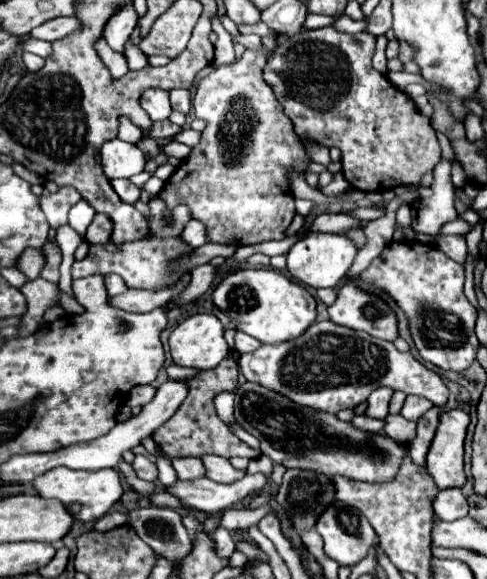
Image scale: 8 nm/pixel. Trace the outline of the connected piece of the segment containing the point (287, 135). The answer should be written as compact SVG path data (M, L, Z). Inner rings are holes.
M282 33L274 37L262 37L262 49L246 49L244 55L232 65L220 65L212 69L196 89L194 111L196 117L208 121L208 127L202 131L202 141L192 149L190 157L184 159L184 165L176 169L176 173L166 181L160 191L160 199L174 209L184 203L190 207L192 217L202 221L208 231L208 241L224 243L224 245L254 245L272 239L284 239L286 229L292 223L292 193L286 181L288 169L306 171L310 163L304 145L294 131L292 121L284 115L282 105L274 97L272 87L262 79L262 67L268 59L268 53L282 43Z

